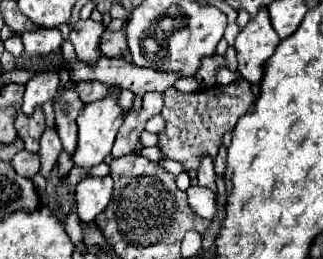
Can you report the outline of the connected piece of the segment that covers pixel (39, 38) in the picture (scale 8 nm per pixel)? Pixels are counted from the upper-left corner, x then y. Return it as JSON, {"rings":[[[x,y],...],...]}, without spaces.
{"rings":[[[38,29],[34,33],[22,33],[20,37],[26,59],[38,55],[48,55],[48,53],[60,49],[60,45],[64,41],[60,29]]]}

